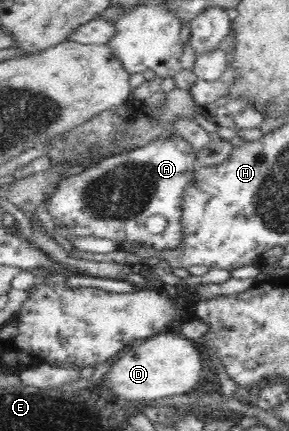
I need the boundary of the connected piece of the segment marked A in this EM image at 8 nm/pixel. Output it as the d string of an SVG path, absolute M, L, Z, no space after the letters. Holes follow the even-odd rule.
M181 135L160 138L143 148L99 159L82 171L63 177L43 207L55 218L56 226L69 228L73 236L110 239L115 242L116 249L126 248L129 244L143 244L147 249L172 250L184 240L182 195L187 184L194 178L195 162L196 154L192 146ZM152 215L161 215L167 220L167 227L158 234L151 234L145 225Z

